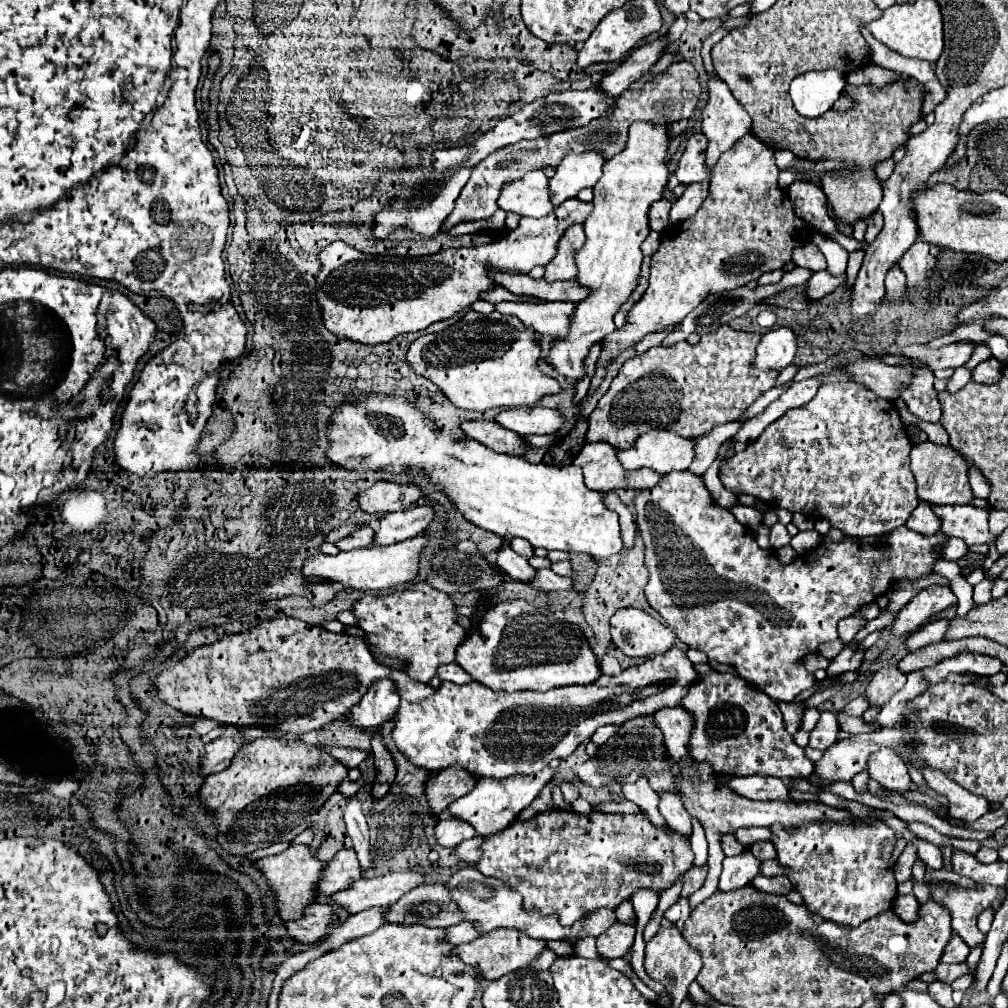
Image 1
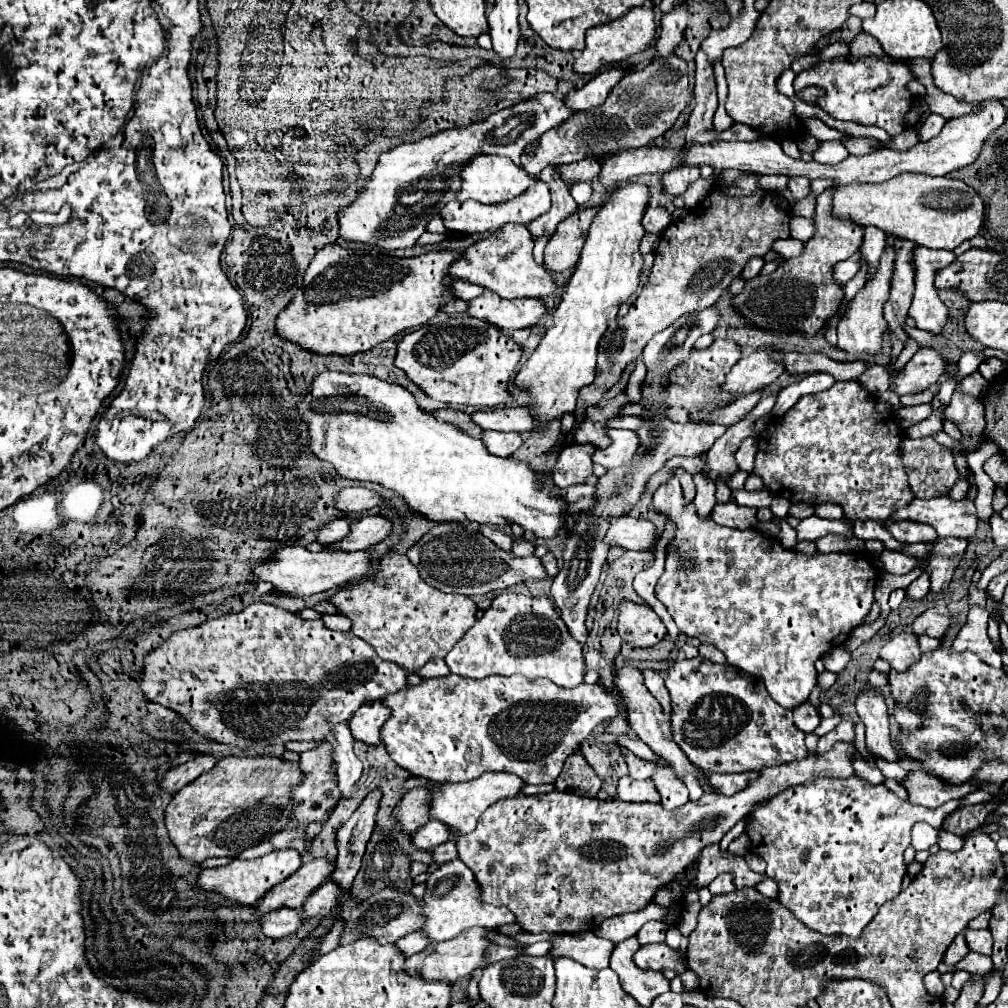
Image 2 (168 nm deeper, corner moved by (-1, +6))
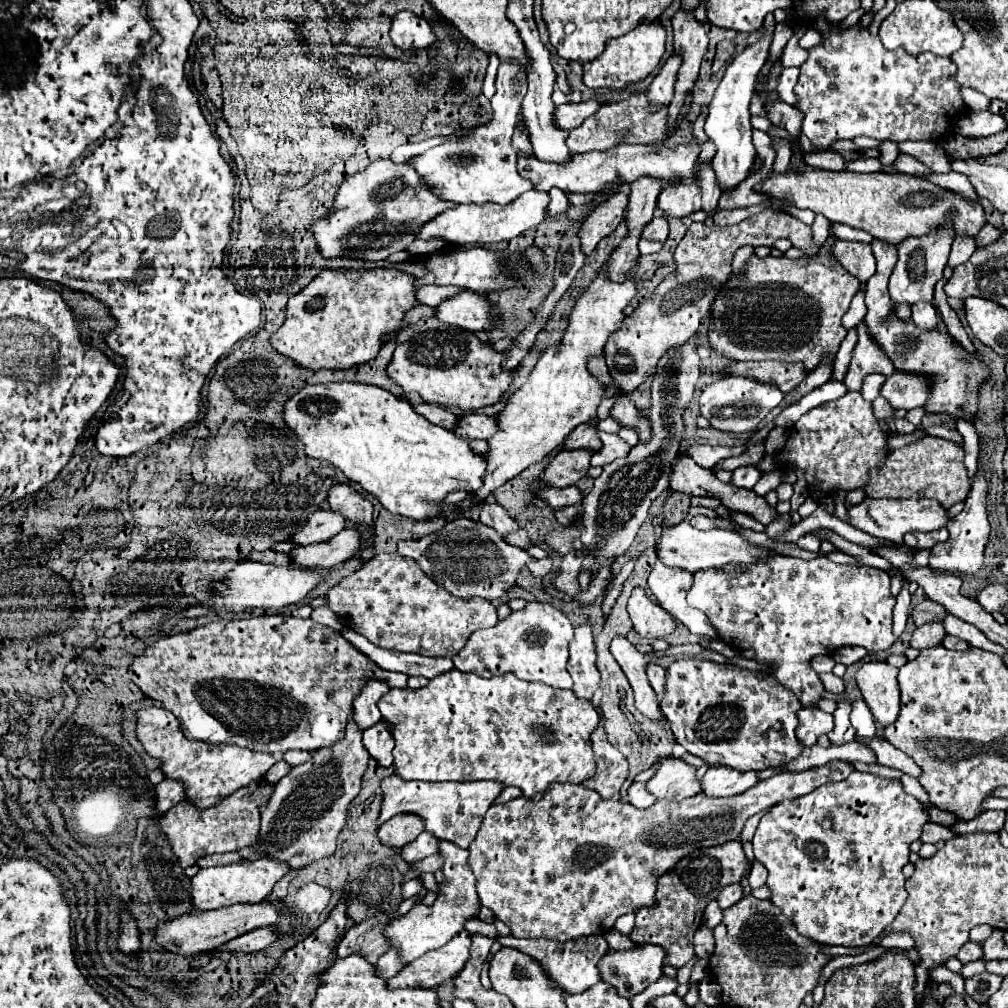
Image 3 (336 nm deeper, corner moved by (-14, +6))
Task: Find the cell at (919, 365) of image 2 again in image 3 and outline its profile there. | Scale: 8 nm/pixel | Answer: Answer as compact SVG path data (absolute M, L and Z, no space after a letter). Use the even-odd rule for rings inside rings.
M896 371L890 379L886 379L880 393L894 409L914 409L922 407L926 397L930 397L928 387L930 379L926 379L926 375L902 375L902 371Z

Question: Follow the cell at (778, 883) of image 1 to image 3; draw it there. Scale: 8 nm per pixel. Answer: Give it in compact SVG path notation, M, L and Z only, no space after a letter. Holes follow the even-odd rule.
M730 841L718 847L708 847L694 851L684 857L672 871L660 877L656 891L656 905L642 907L636 913L636 925L630 939L638 945L654 943L662 945L668 953L666 965L682 967L694 957L692 935L702 925L702 915L706 905L718 897L718 893L732 883L740 883L750 873L750 861L744 855L740 841Z

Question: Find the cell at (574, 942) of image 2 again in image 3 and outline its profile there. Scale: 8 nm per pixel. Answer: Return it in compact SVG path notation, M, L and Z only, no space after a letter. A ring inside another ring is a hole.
M590 935L582 939L570 939L570 943L554 943L550 939L516 939L516 937L498 937L500 945L514 947L542 963L546 973L566 991L566 993L582 993L594 983L602 981L602 973L598 971L598 963L602 955L610 951L604 935Z

